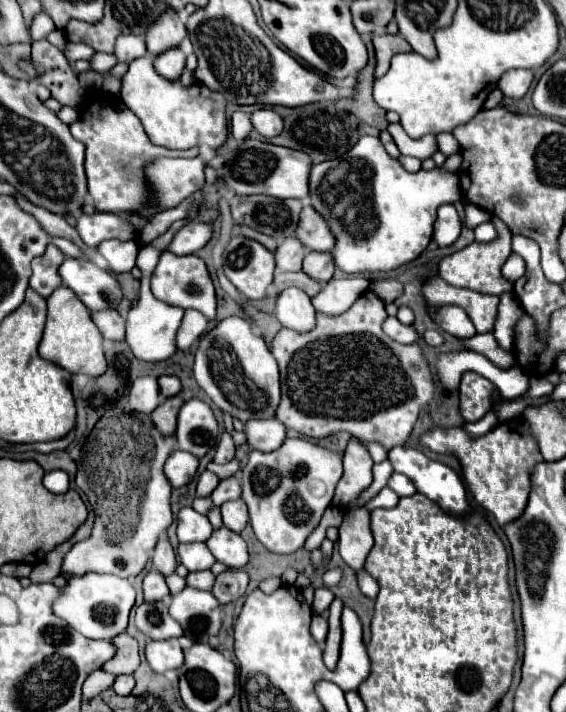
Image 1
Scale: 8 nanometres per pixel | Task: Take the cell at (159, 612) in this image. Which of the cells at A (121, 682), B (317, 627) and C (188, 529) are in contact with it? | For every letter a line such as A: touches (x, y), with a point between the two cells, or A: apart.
A: apart
B: apart
C: apart

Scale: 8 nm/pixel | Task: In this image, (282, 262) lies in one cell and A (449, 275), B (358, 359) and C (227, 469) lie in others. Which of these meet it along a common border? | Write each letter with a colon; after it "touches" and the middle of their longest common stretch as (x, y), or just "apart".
A: apart
B: apart
C: apart

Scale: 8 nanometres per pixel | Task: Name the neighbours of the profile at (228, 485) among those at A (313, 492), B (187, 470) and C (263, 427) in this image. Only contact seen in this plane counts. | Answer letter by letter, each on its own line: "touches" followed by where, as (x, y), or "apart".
A: touches (241, 487)
B: apart
C: apart

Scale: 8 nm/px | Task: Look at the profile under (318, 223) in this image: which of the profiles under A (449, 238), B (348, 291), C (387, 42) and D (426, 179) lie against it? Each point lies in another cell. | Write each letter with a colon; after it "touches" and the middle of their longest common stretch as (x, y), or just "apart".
A: apart
B: apart
C: apart
D: touches (326, 225)

